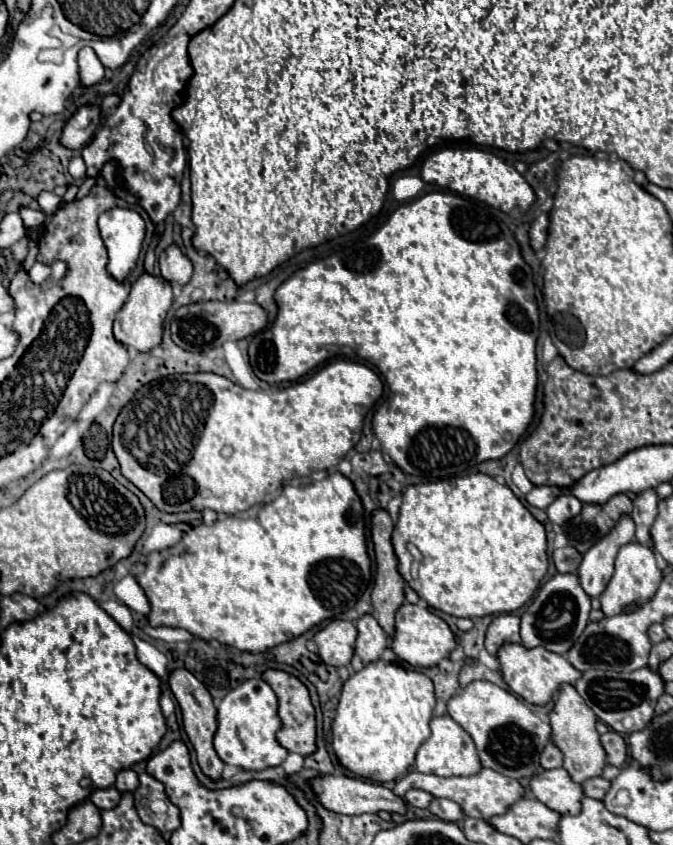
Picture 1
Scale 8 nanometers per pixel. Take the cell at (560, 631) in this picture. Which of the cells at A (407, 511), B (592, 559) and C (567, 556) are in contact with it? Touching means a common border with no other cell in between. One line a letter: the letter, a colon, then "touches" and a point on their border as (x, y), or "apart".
A: touches (535, 593)
B: touches (582, 587)
C: touches (566, 572)

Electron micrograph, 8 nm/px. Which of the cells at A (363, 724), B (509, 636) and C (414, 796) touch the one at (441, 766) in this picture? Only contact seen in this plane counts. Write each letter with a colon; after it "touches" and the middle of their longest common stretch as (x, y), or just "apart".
A: touches (423, 742)
B: apart
C: apart

